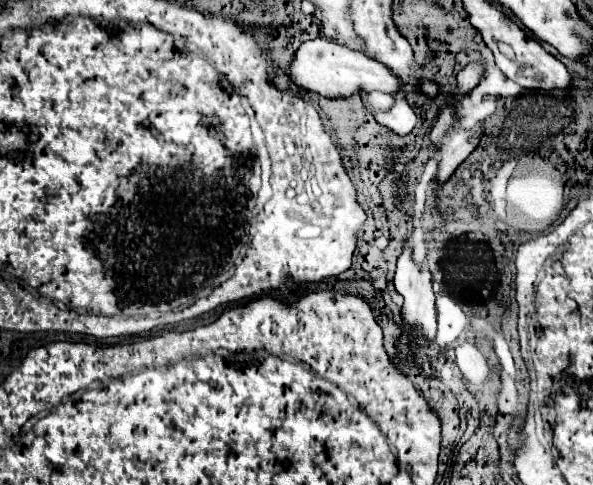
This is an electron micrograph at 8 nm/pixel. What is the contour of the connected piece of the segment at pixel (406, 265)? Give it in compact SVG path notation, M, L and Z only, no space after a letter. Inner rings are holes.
M405 242L403 252L397 260L395 272L395 288L405 298L403 304L403 318L413 326L413 334L417 336L417 328L427 334L429 340L437 334L437 308L435 308L435 292L433 292L433 276L425 268L421 268L413 260L413 250Z

